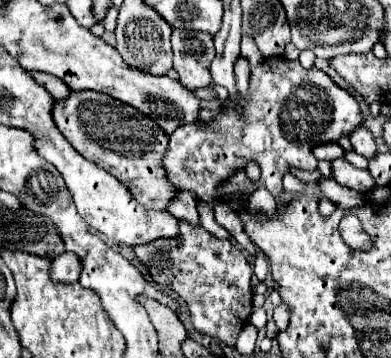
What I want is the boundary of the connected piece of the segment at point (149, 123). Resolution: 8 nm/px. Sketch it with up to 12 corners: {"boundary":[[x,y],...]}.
{"boundary":[[71,92],[53,120],[149,210],[179,192],[169,136],[101,92]]}

